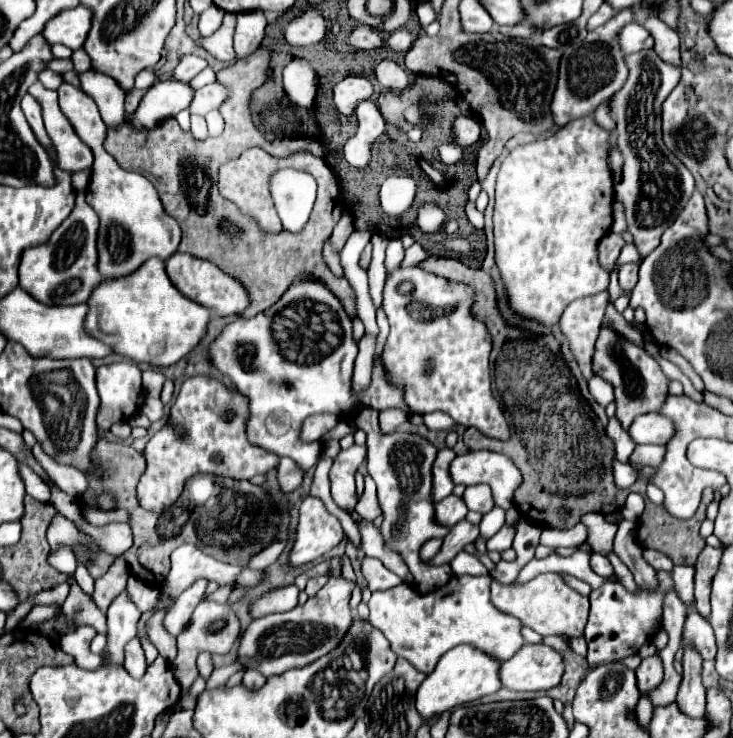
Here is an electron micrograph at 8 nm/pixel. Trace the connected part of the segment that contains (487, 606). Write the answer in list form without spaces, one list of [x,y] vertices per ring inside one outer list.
[[[460,575],[452,577],[444,587],[424,595],[412,585],[400,583],[398,587],[372,593],[368,601],[370,623],[386,635],[398,657],[408,659],[426,675],[432,673],[438,659],[456,645],[476,645],[494,659],[506,661],[524,645],[520,635],[522,625],[490,603],[490,583],[490,575]]]

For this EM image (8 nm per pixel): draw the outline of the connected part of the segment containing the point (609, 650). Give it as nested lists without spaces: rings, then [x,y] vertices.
[[[658,571],[658,581],[660,587],[656,593],[640,591],[638,595],[632,595],[620,583],[604,583],[600,589],[594,589],[590,593],[590,617],[584,629],[590,665],[634,655],[638,647],[652,637],[654,625],[662,617],[664,593],[672,587],[672,575],[666,571]]]

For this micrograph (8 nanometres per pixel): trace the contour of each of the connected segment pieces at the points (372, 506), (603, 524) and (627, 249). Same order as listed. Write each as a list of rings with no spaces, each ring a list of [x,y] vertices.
[[[366,475],[364,477],[364,493],[356,505],[356,513],[362,515],[364,519],[376,519],[380,515],[380,505],[378,505],[378,499],[376,499],[376,485],[374,481]]]
[[[586,513],[582,517],[582,523],[590,529],[588,543],[592,545],[592,549],[596,553],[602,553],[602,555],[612,553],[612,543],[616,537],[616,525],[608,523],[604,519],[604,515],[596,515],[596,513]]]
[[[624,245],[618,259],[616,259],[616,267],[624,265],[624,263],[630,263],[630,261],[638,261],[638,259],[640,259],[640,255],[638,255],[636,247],[634,245]]]

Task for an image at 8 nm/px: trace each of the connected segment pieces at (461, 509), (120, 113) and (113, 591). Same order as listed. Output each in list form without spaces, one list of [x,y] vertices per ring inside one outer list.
[[[448,495],[442,501],[436,503],[436,521],[442,525],[456,525],[458,521],[462,521],[466,517],[468,509],[462,501],[462,497],[458,495]]]
[[[90,69],[86,73],[80,73],[78,79],[80,79],[84,93],[96,101],[100,115],[104,119],[104,125],[108,129],[124,123],[124,97],[126,97],[126,93],[118,87],[118,83],[112,77]]]
[[[118,559],[108,569],[108,573],[96,581],[96,587],[94,587],[92,597],[94,597],[94,601],[96,601],[96,605],[100,607],[102,613],[106,613],[108,611],[108,605],[112,603],[112,599],[116,599],[116,595],[120,595],[126,589],[128,575],[130,575],[130,571],[126,569],[124,561]]]

